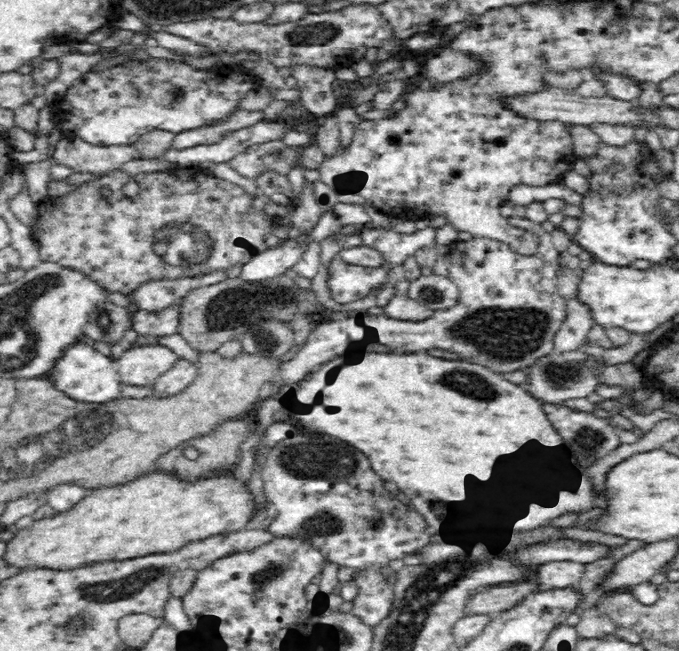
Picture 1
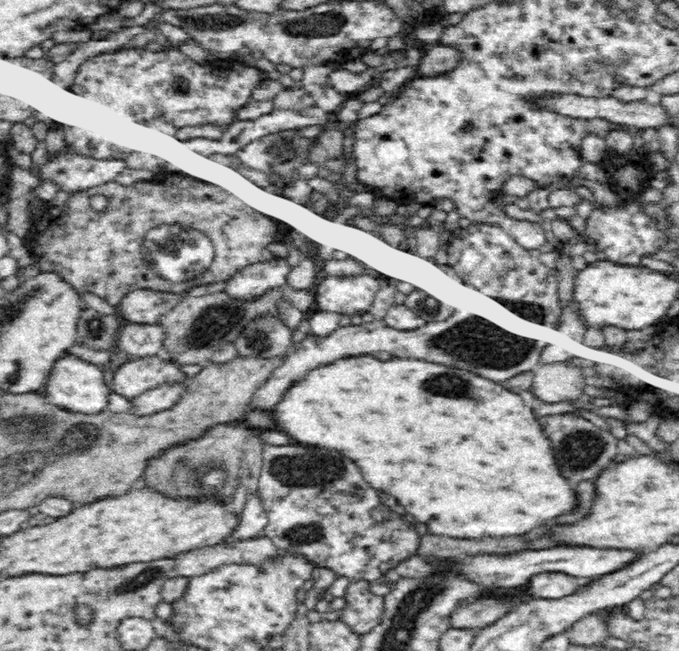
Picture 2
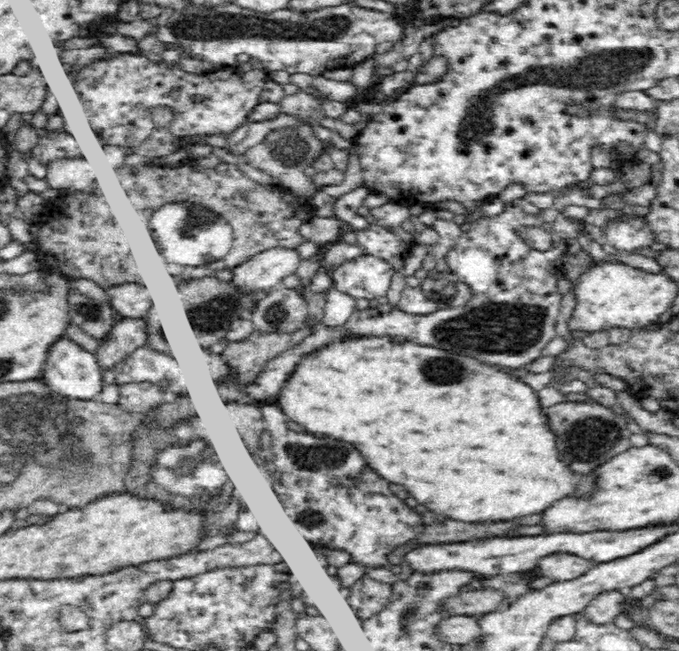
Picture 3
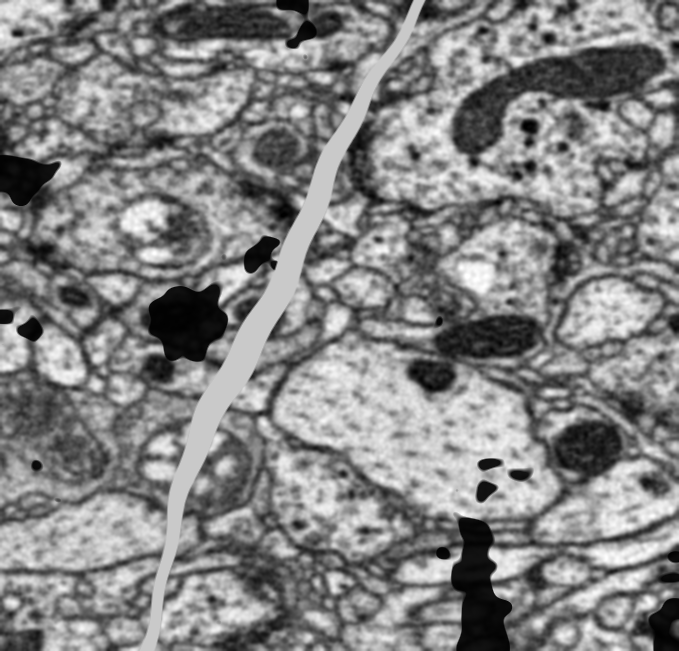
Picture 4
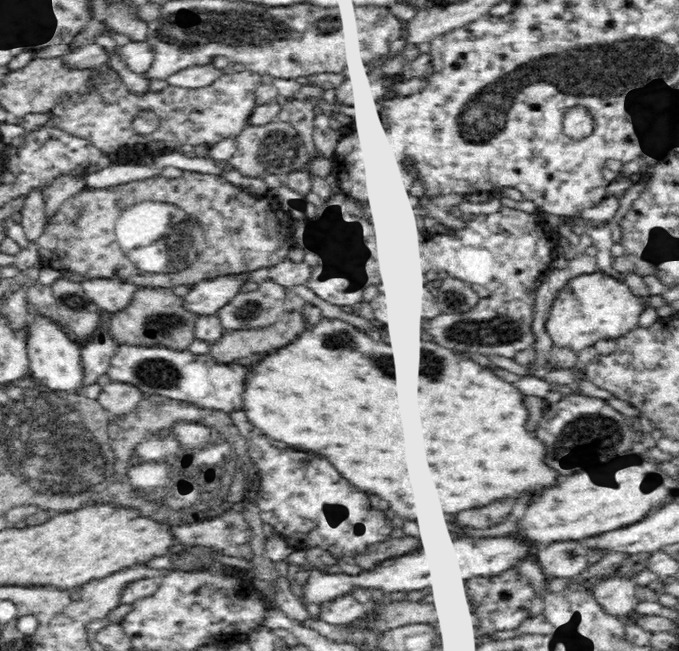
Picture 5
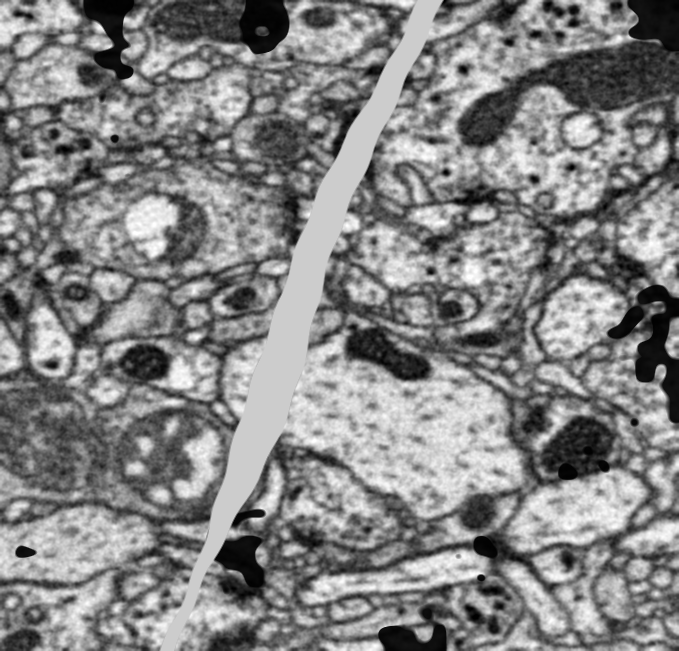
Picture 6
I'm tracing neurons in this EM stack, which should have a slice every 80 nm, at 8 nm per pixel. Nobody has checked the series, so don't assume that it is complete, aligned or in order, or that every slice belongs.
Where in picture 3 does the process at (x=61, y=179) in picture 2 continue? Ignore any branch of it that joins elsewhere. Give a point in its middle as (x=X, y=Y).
(x=65, y=175)

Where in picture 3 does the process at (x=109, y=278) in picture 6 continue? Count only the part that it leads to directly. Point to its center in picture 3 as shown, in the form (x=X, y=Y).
(x=131, y=301)

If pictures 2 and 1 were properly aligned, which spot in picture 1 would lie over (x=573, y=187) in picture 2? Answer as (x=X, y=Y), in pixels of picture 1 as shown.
(x=571, y=193)

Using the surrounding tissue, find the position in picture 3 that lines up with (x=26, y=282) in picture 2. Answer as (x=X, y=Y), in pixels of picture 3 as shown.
(x=26, y=273)

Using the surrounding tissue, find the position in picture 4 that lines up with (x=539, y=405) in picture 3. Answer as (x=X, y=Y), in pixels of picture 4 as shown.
(x=537, y=413)

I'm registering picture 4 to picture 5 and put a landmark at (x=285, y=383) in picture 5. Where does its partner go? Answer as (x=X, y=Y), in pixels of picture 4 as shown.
(x=304, y=385)

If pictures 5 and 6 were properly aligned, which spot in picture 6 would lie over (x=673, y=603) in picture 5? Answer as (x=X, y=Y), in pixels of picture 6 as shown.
(x=673, y=613)

